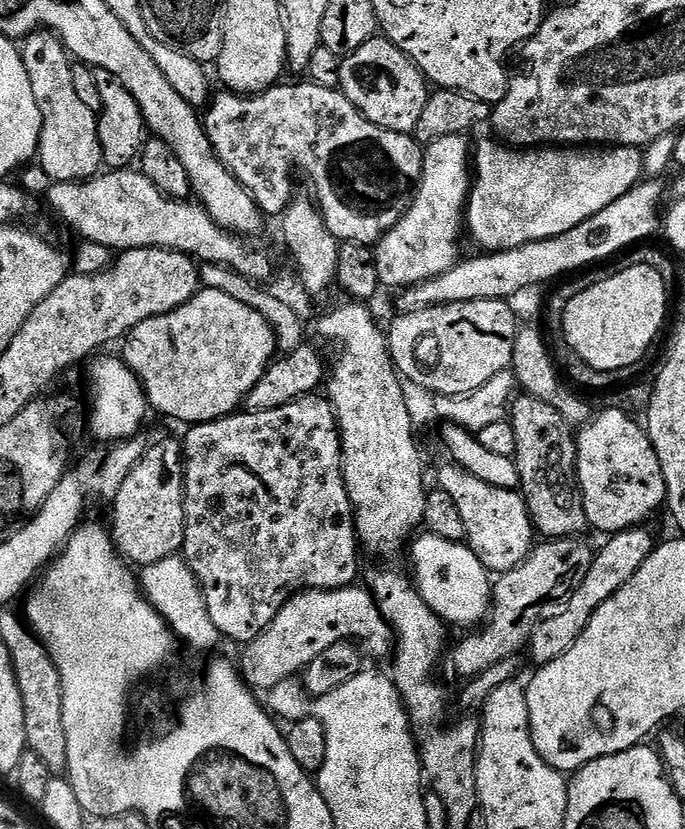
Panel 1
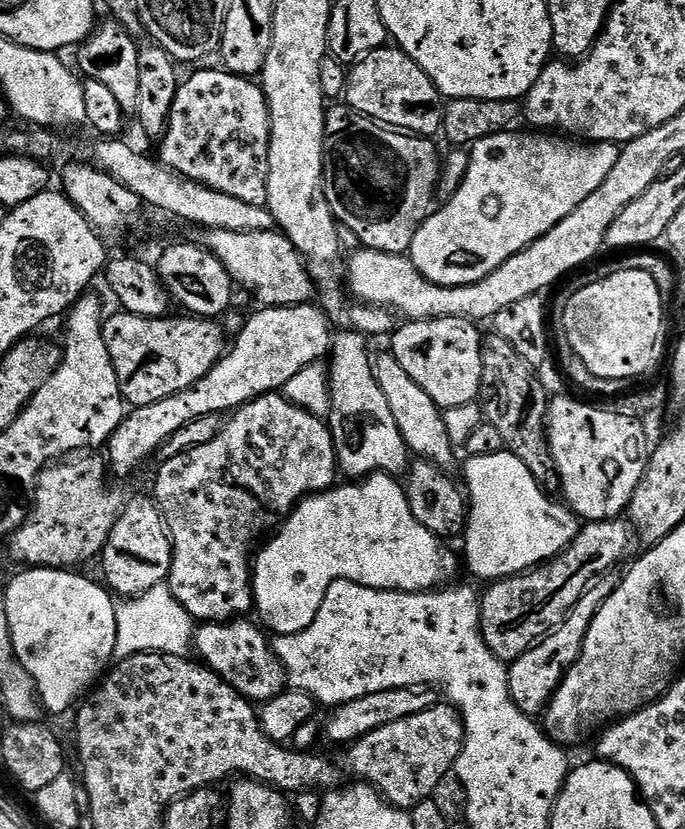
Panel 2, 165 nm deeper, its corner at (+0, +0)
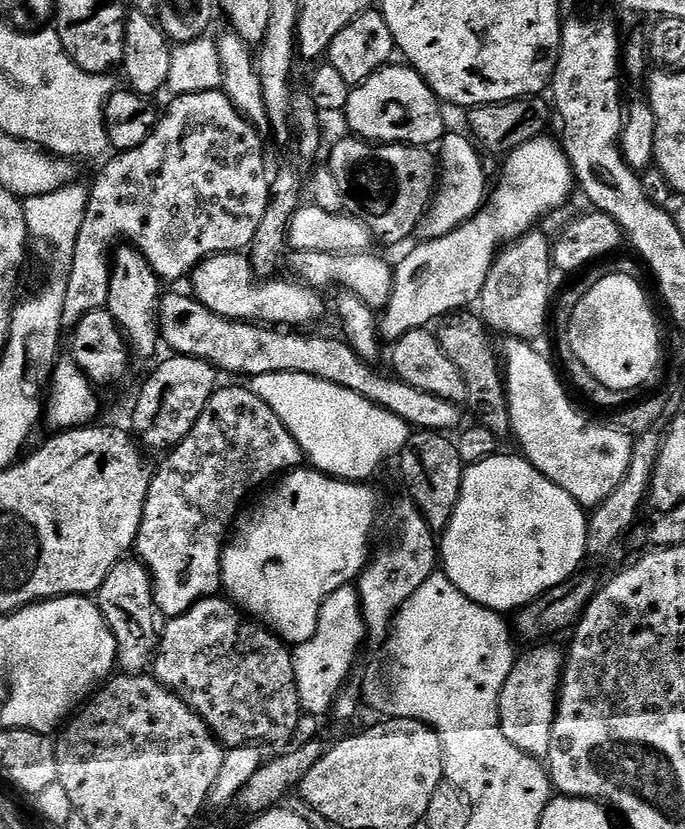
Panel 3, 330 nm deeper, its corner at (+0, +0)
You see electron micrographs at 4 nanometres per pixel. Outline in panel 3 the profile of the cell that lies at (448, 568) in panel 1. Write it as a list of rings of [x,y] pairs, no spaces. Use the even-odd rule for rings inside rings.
[[[301,466],[287,474],[281,475],[276,486],[277,488],[273,492],[265,491],[263,493],[265,496],[249,512],[248,509],[241,511],[240,515],[236,517],[230,542],[225,543],[224,553],[220,559],[220,583],[223,591],[227,593],[233,604],[243,609],[249,617],[255,618],[259,623],[275,632],[285,644],[295,646],[306,643],[316,633],[320,608],[324,605],[324,599],[334,589],[351,585],[359,577],[360,573],[363,572],[370,555],[370,541],[374,536],[376,492],[371,488],[373,486],[371,483],[338,480],[335,476],[328,476],[325,472],[317,472],[308,466]]]

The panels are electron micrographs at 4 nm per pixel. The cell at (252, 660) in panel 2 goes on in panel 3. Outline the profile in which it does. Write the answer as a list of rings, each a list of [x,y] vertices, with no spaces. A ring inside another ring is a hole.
[[[220,599],[200,600],[190,606],[190,610],[165,623],[168,625],[159,633],[151,671],[161,684],[182,697],[204,719],[217,740],[228,748],[241,748],[243,744],[288,744],[302,715],[293,653],[275,632],[249,618],[231,599]]]

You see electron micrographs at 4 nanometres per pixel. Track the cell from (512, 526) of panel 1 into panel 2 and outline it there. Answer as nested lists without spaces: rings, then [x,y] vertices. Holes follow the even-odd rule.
[[[391,351],[375,353],[372,369],[409,453],[413,457],[423,458],[428,463],[435,464],[441,470],[448,470],[455,462],[457,453],[450,442],[450,434],[446,434],[444,413],[434,402],[434,398],[430,398],[430,394],[426,394],[426,390],[422,390],[422,386],[418,386],[418,382],[414,382],[414,378],[410,378],[406,370],[402,370],[398,358],[394,358]]]

